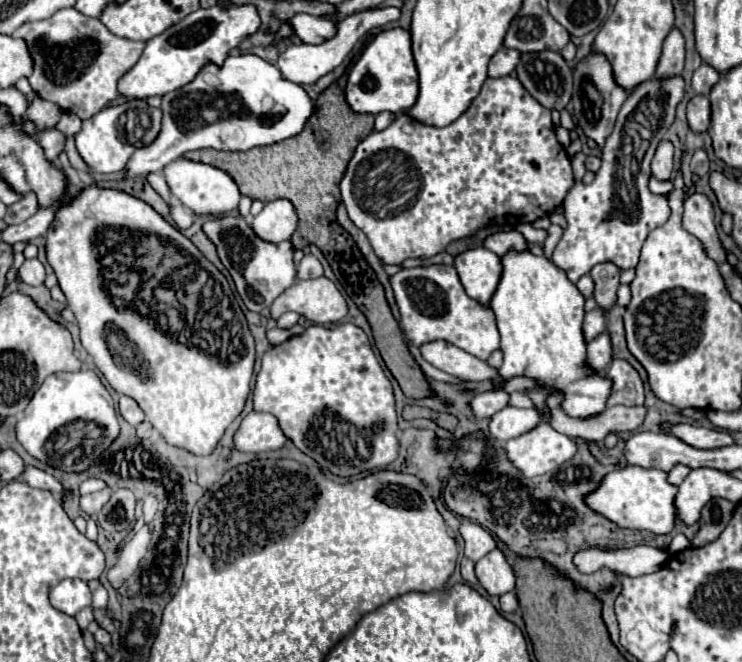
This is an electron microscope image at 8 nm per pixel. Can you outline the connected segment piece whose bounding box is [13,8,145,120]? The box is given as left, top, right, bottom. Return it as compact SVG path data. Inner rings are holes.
M63 8L57 14L53 14L49 20L39 20L39 22L27 22L21 28L17 28L13 32L15 38L25 38L29 44L29 50L39 56L45 54L49 56L49 60L33 60L35 68L33 74L29 76L29 84L33 86L33 90L37 92L39 98L55 102L63 112L73 112L77 114L81 120L91 118L93 114L97 114L97 110L103 110L107 104L113 104L119 94L117 94L117 80L135 66L135 62L139 60L145 44L143 42L135 42L129 38L119 38L115 34L111 34L97 18L85 18L81 12L73 10L73 8Z

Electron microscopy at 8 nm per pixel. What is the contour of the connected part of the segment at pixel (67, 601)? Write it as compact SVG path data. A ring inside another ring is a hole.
M61 580L51 588L49 600L57 610L75 616L85 606L91 606L91 590L81 580Z

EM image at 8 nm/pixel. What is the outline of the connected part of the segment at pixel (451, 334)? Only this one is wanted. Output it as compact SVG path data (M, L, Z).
M433 264L399 270L397 274L389 276L389 282L395 294L395 302L399 306L399 314L403 318L405 336L415 346L431 340L445 340L481 360L487 360L489 354L499 348L495 314L465 294L453 266Z

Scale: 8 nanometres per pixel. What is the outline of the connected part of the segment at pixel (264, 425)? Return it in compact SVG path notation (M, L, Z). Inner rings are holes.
M249 412L233 436L233 448L247 454L279 450L285 442L287 438L277 420L263 412Z

